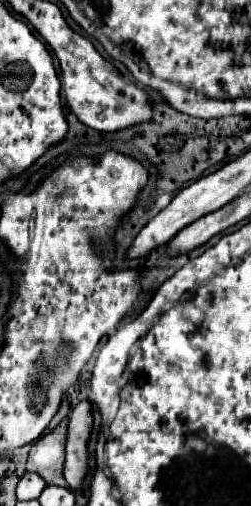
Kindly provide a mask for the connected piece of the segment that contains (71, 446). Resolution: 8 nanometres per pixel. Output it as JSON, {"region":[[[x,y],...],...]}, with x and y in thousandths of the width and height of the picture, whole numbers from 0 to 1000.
{"region":[[[359,791],[311,794],[279,826],[287,834],[271,834],[255,945],[279,968],[311,968],[351,937],[351,870],[359,870],[367,838],[375,838],[367,794]]]}

